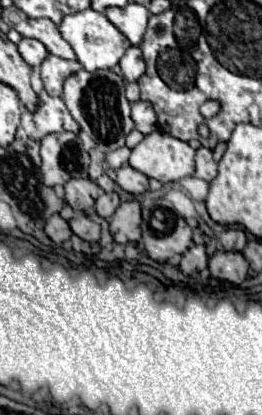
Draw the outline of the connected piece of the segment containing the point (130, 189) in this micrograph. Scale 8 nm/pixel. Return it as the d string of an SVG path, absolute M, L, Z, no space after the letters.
M122 166L116 174L118 174L116 184L124 192L128 192L128 194L144 194L144 192L148 192L148 178L142 172L138 172L138 170L130 168L130 166Z

